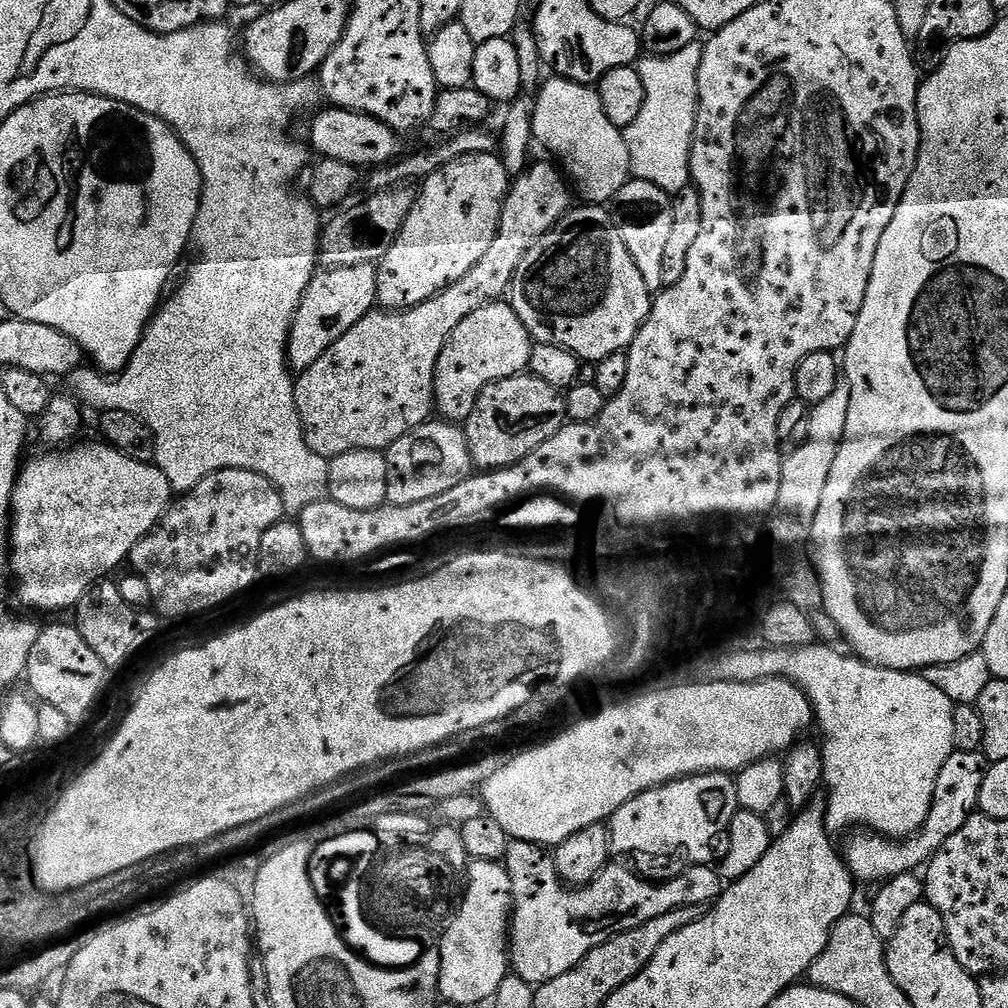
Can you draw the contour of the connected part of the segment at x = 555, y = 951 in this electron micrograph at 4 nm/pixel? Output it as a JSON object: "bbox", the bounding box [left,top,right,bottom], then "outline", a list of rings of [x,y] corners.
{"bbox":[502,840,722,986],"outline":[[[512,840],[502,863],[510,874],[512,887],[510,968],[514,975],[533,986],[550,982],[558,978],[558,974],[566,974],[566,970],[578,966],[578,962],[582,962],[582,958],[586,958],[586,954],[590,954],[594,946],[602,946],[602,942],[614,938],[618,933],[634,930],[642,926],[642,922],[650,922],[650,918],[670,914],[670,910],[678,910],[682,906],[711,906],[716,903],[722,891],[719,871],[706,864],[685,867],[685,872],[677,880],[668,880],[665,884],[651,884],[650,881],[635,876],[630,869],[616,864],[620,862],[612,862],[589,884],[569,886],[556,873],[551,855],[541,845],[525,840]]]}

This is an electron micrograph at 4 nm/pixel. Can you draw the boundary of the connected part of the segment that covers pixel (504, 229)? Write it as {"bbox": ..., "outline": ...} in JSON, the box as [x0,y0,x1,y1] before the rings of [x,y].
{"bbox":[295,163,574,457],"outline":[[[529,163],[524,172],[511,181],[508,193],[504,196],[504,205],[500,215],[500,228],[490,250],[482,254],[482,259],[471,268],[458,282],[450,285],[445,292],[439,292],[434,298],[422,302],[413,308],[403,310],[373,310],[362,318],[314,366],[295,377],[296,405],[306,438],[306,446],[319,456],[333,457],[338,454],[350,454],[350,450],[388,449],[398,438],[405,436],[420,424],[427,424],[434,412],[436,402],[436,367],[442,354],[442,346],[450,338],[454,326],[462,318],[470,318],[474,310],[487,304],[497,303],[500,296],[509,291],[512,279],[523,265],[524,256],[533,251],[536,243],[547,232],[555,228],[556,223],[573,207],[574,200],[568,197],[569,185],[555,163]]]}

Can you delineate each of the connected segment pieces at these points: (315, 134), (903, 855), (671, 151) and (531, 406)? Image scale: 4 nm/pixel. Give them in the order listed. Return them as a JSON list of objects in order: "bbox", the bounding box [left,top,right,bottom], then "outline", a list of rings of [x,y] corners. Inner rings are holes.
[{"bbox":[308,106,402,170],"outline":[[[324,106],[313,118],[312,125],[308,128],[308,140],[311,151],[315,155],[317,152],[317,157],[334,162],[346,162],[346,166],[354,166],[358,170],[379,168],[401,159],[402,156],[401,133],[395,132],[378,118],[361,112],[347,112],[345,108],[335,106]]]},{"bbox":[842,751,986,882],"outline":[[[952,751],[946,758],[946,766],[942,766],[942,774],[938,774],[938,782],[934,786],[934,798],[930,806],[930,814],[926,818],[926,822],[920,827],[919,833],[909,836],[903,842],[897,842],[892,838],[885,838],[879,834],[856,834],[852,841],[848,844],[848,849],[843,849],[842,855],[848,871],[852,873],[857,881],[860,880],[876,880],[875,882],[883,882],[892,879],[893,876],[902,874],[903,872],[911,872],[927,865],[928,861],[936,855],[942,845],[946,842],[946,838],[950,838],[950,834],[958,834],[958,830],[962,830],[962,826],[966,826],[966,822],[974,815],[978,808],[978,790],[982,790],[982,778],[986,771],[986,757],[983,751],[978,752],[957,752]]]},{"bbox":[623,42,704,194],"outline":[[[697,42],[690,46],[685,46],[683,50],[678,50],[678,54],[670,54],[669,56],[650,56],[645,55],[639,61],[638,71],[642,78],[642,86],[646,90],[646,102],[642,102],[642,114],[638,114],[638,118],[630,125],[623,129],[626,146],[629,147],[631,175],[638,180],[645,180],[654,186],[658,186],[662,191],[675,194],[682,189],[689,187],[690,173],[688,171],[688,159],[690,158],[690,150],[692,149],[692,139],[694,138],[694,130],[696,129],[696,103],[698,102],[698,66],[702,66],[702,54],[704,53],[704,44]]]},{"bbox":[462,374,565,472],"outline":[[[521,374],[496,380],[483,388],[474,410],[463,421],[462,427],[473,465],[477,469],[493,472],[509,468],[526,458],[526,454],[538,450],[538,446],[554,438],[565,423],[561,389],[550,386],[550,382],[542,382],[542,378],[537,376]]]}]

